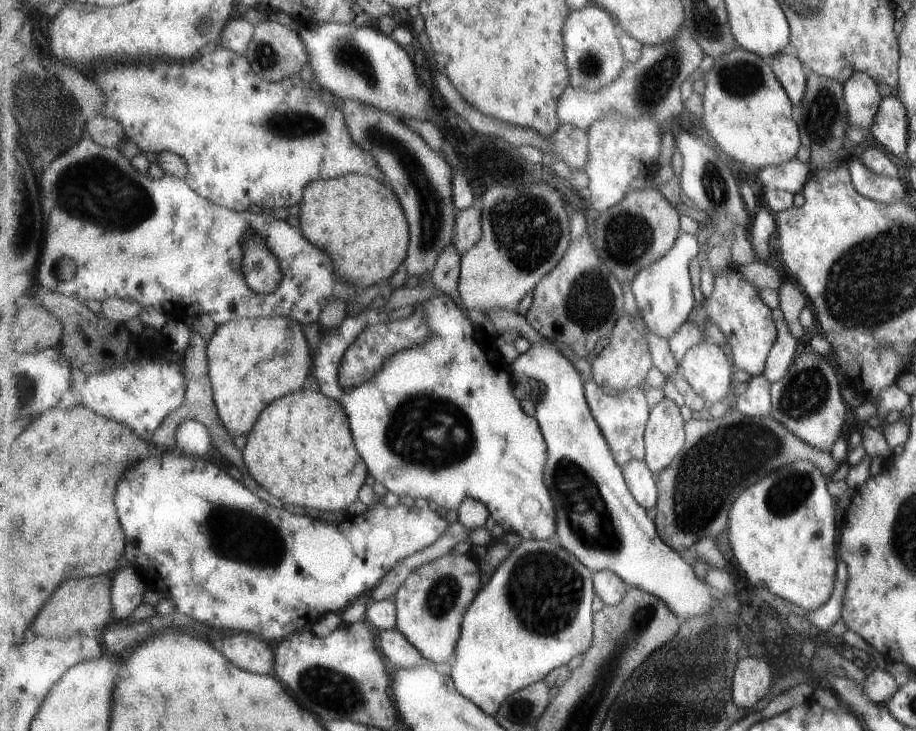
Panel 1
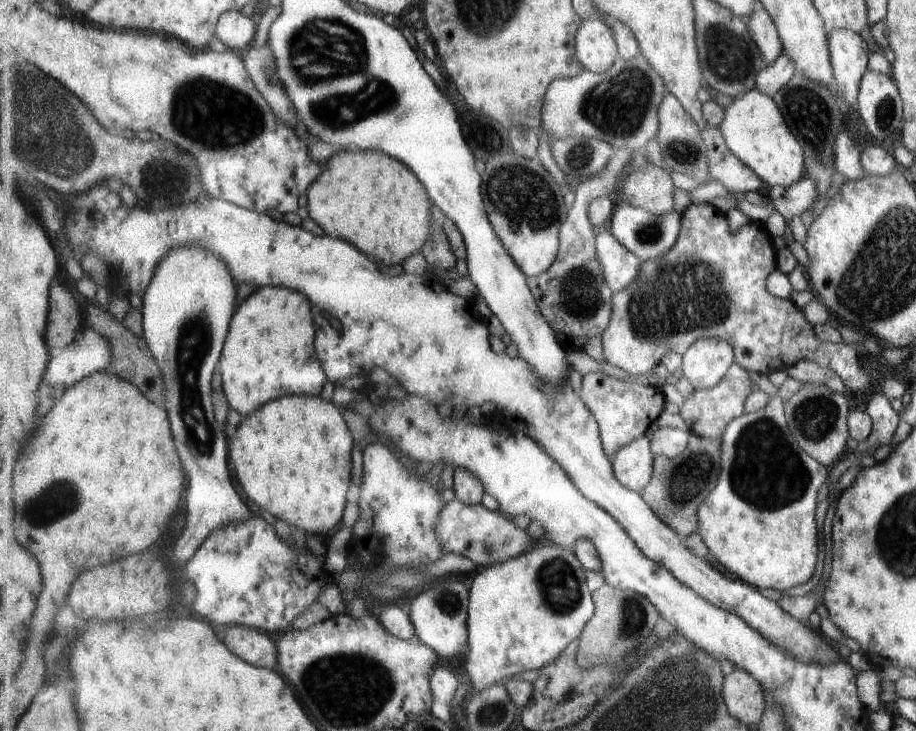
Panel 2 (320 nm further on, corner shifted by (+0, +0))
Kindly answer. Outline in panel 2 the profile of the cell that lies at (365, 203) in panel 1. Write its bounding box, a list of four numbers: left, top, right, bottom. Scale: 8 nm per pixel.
[307,148,434,266]

